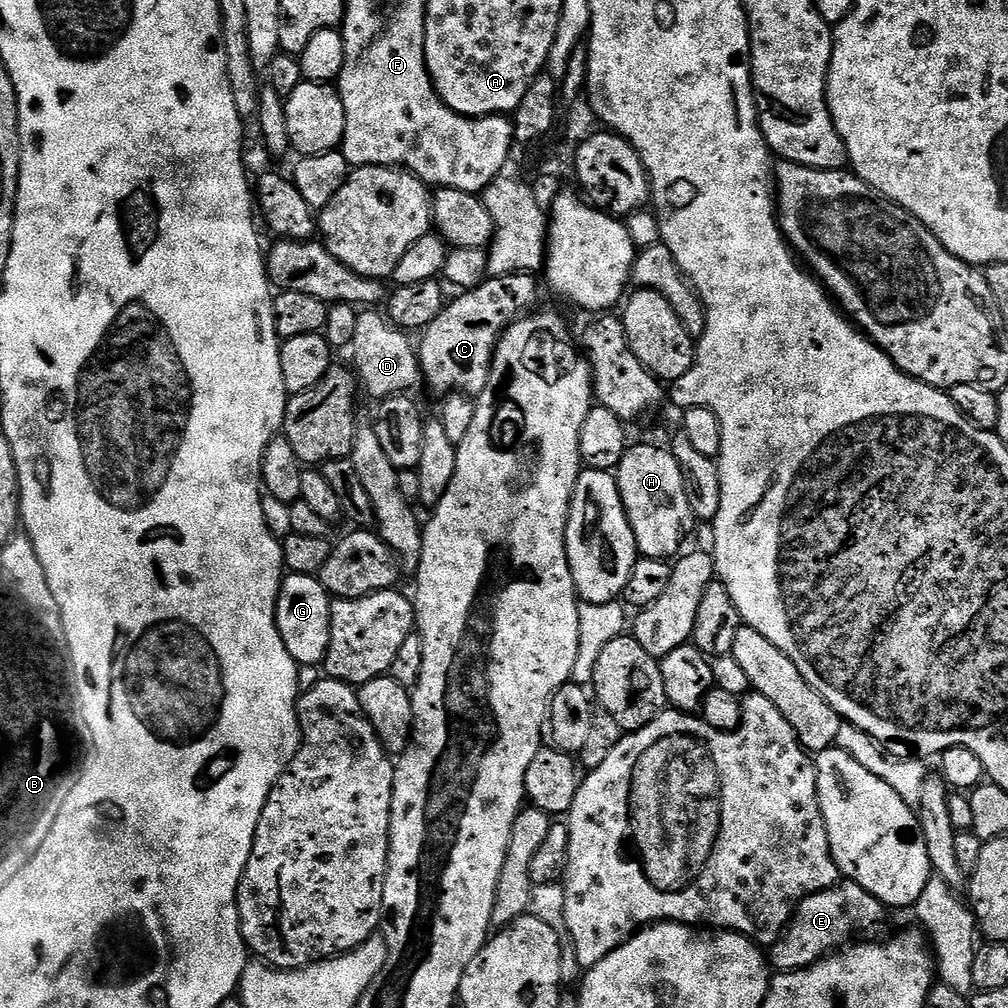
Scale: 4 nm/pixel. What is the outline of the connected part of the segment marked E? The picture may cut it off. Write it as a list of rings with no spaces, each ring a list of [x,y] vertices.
[[[841,879],[832,888],[807,896],[780,939],[770,948],[770,964],[777,973],[796,972],[817,964],[825,956],[843,949],[853,939],[852,932],[868,932],[884,920],[886,906],[874,894],[862,890],[853,880]]]

